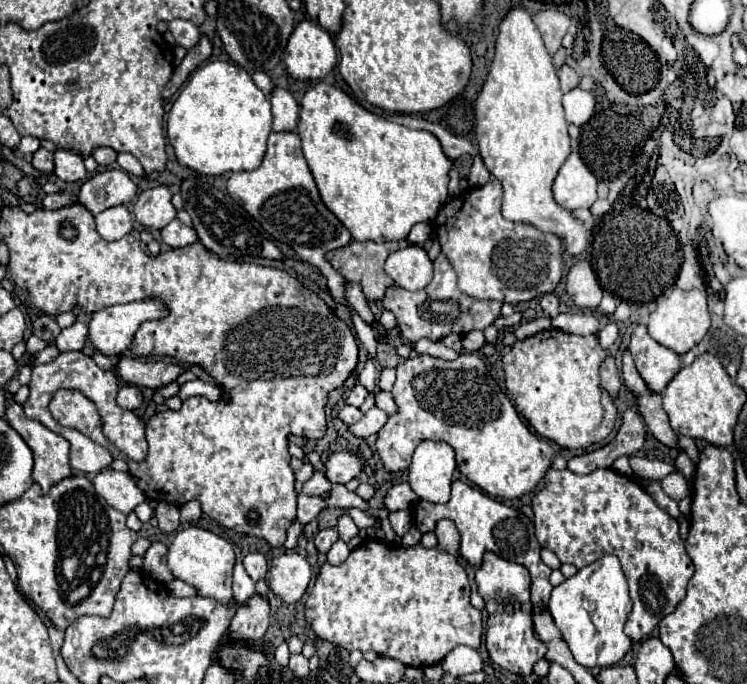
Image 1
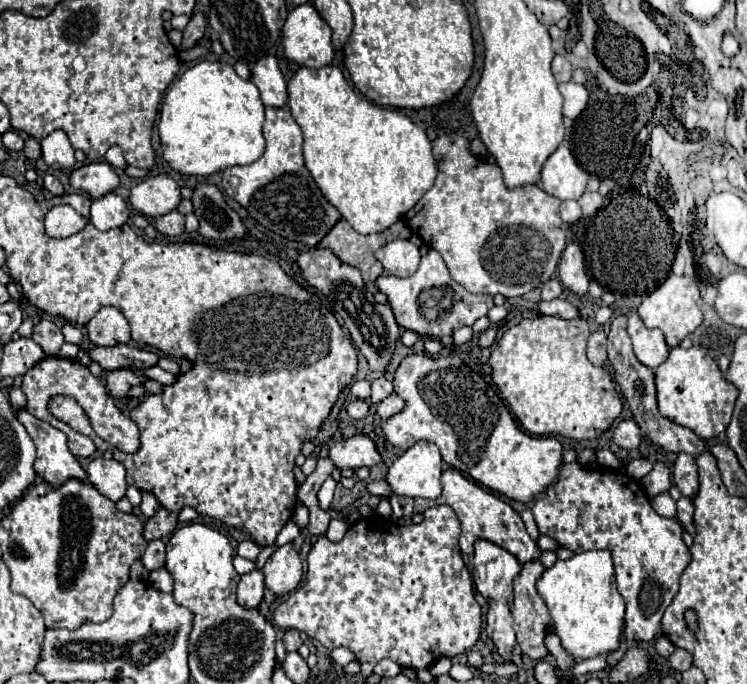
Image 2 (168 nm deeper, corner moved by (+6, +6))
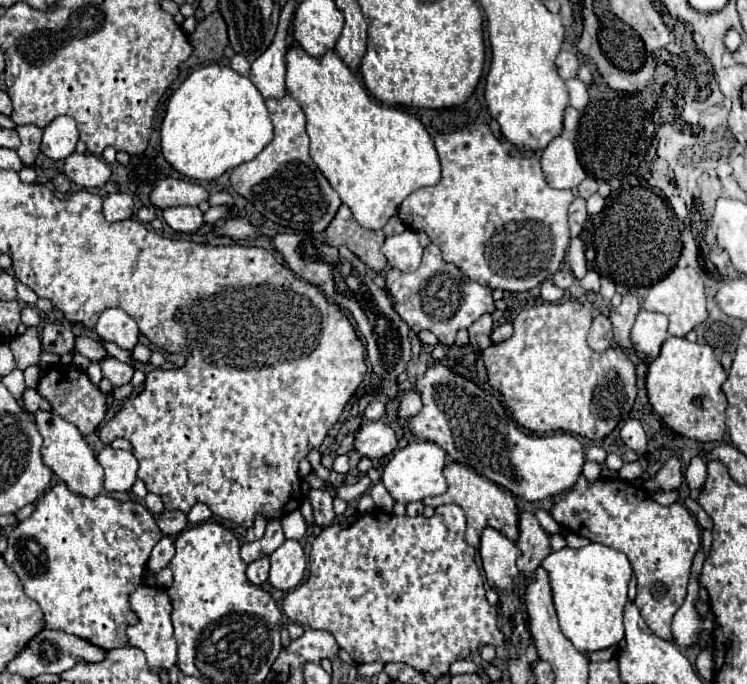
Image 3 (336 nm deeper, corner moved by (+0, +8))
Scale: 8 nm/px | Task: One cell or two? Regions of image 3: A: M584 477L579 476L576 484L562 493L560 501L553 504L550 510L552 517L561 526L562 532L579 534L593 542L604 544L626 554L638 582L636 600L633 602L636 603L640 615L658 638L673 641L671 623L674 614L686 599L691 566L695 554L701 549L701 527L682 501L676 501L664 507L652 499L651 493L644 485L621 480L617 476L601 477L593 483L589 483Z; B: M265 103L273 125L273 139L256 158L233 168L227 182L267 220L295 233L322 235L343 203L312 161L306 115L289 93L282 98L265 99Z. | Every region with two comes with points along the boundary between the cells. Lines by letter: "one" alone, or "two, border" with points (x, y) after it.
A: one
B: one

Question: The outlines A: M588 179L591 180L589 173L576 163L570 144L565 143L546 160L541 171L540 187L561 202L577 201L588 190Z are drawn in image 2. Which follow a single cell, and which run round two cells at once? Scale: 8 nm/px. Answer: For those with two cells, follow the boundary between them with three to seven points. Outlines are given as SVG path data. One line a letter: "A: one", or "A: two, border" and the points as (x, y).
A: one

